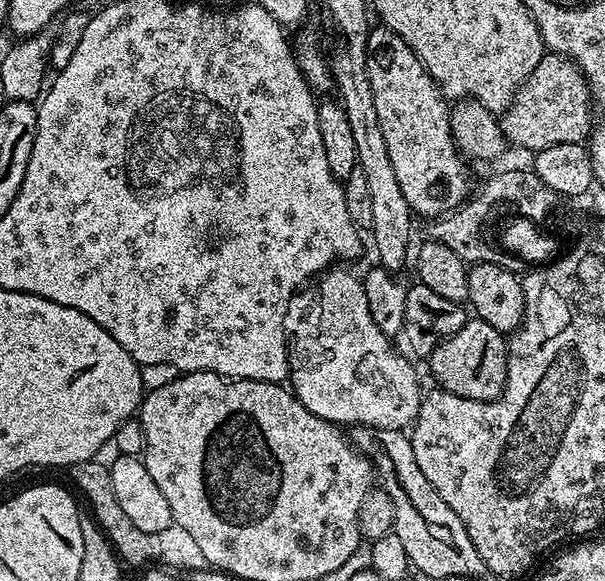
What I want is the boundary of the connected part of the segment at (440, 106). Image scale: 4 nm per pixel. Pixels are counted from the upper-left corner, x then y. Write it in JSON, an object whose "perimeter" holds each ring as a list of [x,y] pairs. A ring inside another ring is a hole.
{"perimeter":[[[386,26],[372,27],[367,34],[367,73],[373,90],[373,102],[377,106],[377,118],[381,122],[381,134],[385,134],[385,146],[389,146],[389,162],[397,173],[397,183],[412,213],[438,218],[455,211],[468,199],[467,167],[451,133],[449,100],[443,97],[444,89],[427,72],[417,54]]]}

